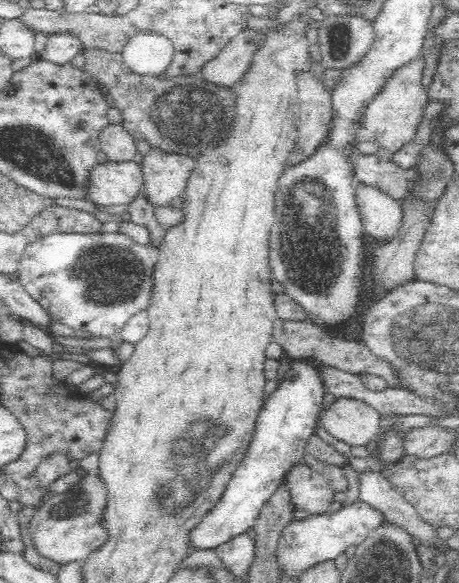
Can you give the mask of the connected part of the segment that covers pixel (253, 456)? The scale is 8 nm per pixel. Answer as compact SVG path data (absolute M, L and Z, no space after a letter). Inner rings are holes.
M314 357L294 359L291 362L290 370L284 374L277 390L269 396L259 412L248 456L234 472L221 499L188 534L188 552L216 550L235 536L246 533L255 523L264 503L274 494L276 486L296 464L303 461L304 449L318 427L323 399L328 392L323 373L326 368L330 368L330 365Z

